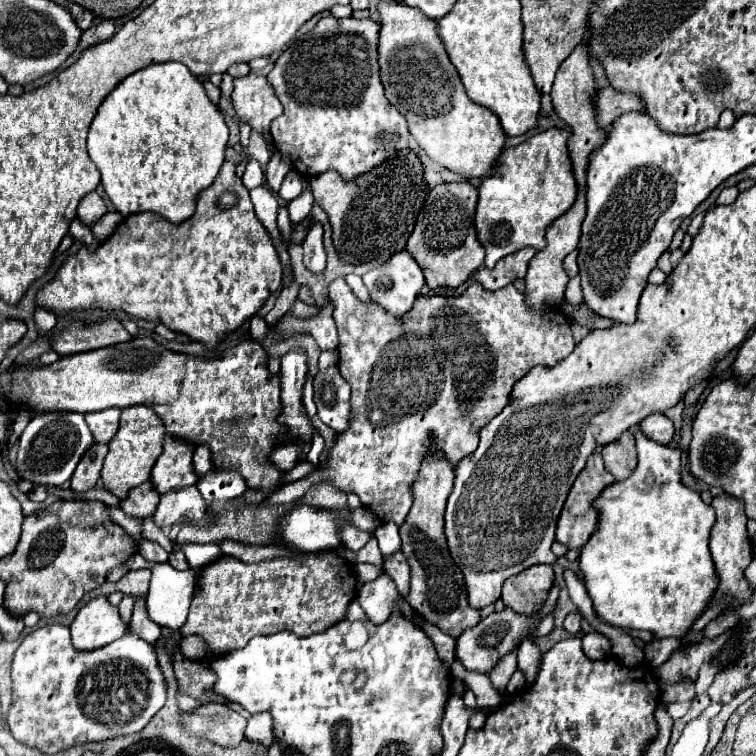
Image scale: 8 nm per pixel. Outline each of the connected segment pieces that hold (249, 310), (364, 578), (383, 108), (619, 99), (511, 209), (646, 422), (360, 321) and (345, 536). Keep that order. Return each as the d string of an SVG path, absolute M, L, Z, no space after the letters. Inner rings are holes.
M224 162L224 164L222 164L222 168L220 168L216 180L214 180L206 190L202 190L202 192L198 194L194 214L192 214L188 220L184 220L182 224L172 224L172 222L168 222L168 220L164 220L164 218L160 218L160 216L156 216L156 214L132 214L132 216L124 218L124 220L118 224L118 228L114 230L114 234L112 234L110 238L106 238L104 242L100 242L94 250L90 250L88 246L82 244L80 250L78 250L76 254L72 254L72 256L66 258L66 262L64 262L62 268L56 272L56 276L50 280L50 284L46 284L44 288L40 288L40 292L36 294L36 304L42 306L42 308L46 308L46 310L50 310L50 312L54 312L56 316L62 316L62 314L68 314L68 312L74 312L74 310L82 310L82 308L122 310L122 312L126 312L128 316L134 316L134 318L162 322L162 324L168 326L170 330L174 330L174 332L184 332L184 334L188 334L190 338L194 338L194 340L198 340L198 342L204 342L208 348L214 348L214 346L218 344L220 338L224 338L226 334L234 332L246 318L252 318L252 316L258 312L258 308L264 304L264 300L268 298L268 294L274 292L274 290L278 290L280 284L282 284L282 264L280 264L278 252L276 252L276 248L274 248L274 244L272 244L272 238L270 238L268 230L266 230L266 228L262 226L262 222L256 218L254 208L252 208L252 202L250 202L250 198L248 198L248 190L242 186L242 180L236 178L234 170L236 170L236 164L234 164L234 162ZM226 192L232 192L232 194L238 196L238 200L236 200L236 204L234 204L232 208L220 208L220 204L218 204L218 202L220 202L220 196L226 194Z
M358 564L356 566L356 574L358 574L360 582L370 582L370 580L374 580L380 574L380 570L370 566L370 564Z
M326 16L322 18L314 30L310 30L304 38L296 40L288 50L284 50L280 54L280 58L276 60L272 72L266 76L268 78L268 84L274 88L278 100L282 102L284 106L284 114L280 118L276 118L272 122L272 128L270 128L270 134L272 134L272 140L276 144L276 150L280 154L286 154L294 166L294 170L298 174L302 174L304 178L314 178L314 176L320 176L324 174L326 170L336 170L344 180L352 180L356 176L362 176L364 172L370 172L372 168L378 168L384 160L388 160L388 156L394 152L400 152L404 148L408 148L408 140L410 140L410 130L408 130L408 124L406 124L406 118L386 100L384 96L384 86L380 82L380 66L378 66L378 36L380 36L380 26L378 22L366 18L366 20L356 20L356 18L344 18L344 20L338 20L334 16Z
M602 88L598 90L598 94L594 96L594 108L596 108L596 122L600 124L600 128L608 126L614 122L614 118L618 118L620 114L626 112L642 112L644 104L640 102L640 98L632 96L632 94L622 94L616 92L614 88Z
M550 128L544 130L530 140L526 140L522 146L506 148L500 154L496 170L486 176L478 188L478 208L476 208L476 230L478 230L478 240L486 248L486 266L494 268L494 264L512 254L518 252L526 246L532 246L536 250L542 250L546 244L546 230L552 224L552 220L560 218L564 212L568 212L578 196L578 184L574 178L572 170L572 160L568 154L568 138L570 134L560 128Z
M652 414L640 420L638 428L644 432L644 436L650 436L654 442L668 444L674 438L674 424L664 414Z
M336 278L328 286L328 300L334 306L334 322L340 336L338 368L352 386L352 418L346 432L338 434L330 452L330 478L344 492L360 496L378 520L402 524L410 506L410 484L416 478L422 456L430 448L446 452L454 466L460 458L472 454L478 446L478 430L484 428L508 404L510 390L516 380L528 374L538 364L554 364L574 350L574 338L568 318L558 310L528 312L524 294L512 284L488 292L474 282L460 296L418 296L412 310L402 318L390 316L376 302L360 302L344 278ZM454 370L460 370L460 390L454 380Z
M344 526L340 536L342 536L342 542L344 542L350 550L354 550L354 552L358 552L358 550L363 548L366 542L372 538L372 536L370 536L370 532L362 532L362 530L352 528L352 526L350 526L350 528L348 528L348 526Z

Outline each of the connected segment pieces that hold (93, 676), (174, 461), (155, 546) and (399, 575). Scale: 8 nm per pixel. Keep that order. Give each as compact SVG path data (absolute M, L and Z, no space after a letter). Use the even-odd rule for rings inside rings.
M56 622L36 628L22 640L20 648L14 654L11 679L14 686L8 712L10 732L22 744L38 748L46 754L56 754L64 748L84 742L100 742L106 738L118 738L130 732L140 732L150 722L150 718L164 706L166 700L164 676L158 668L152 644L140 640L134 634L126 634L108 646L90 652L80 652L74 650L70 644L68 626Z
M166 436L164 452L156 460L150 476L150 484L158 494L188 488L190 484L198 482L198 476L192 470L192 452L194 448L186 442Z
M142 539L139 542L140 554L150 562L168 562L168 552L158 543Z
M396 552L394 556L390 556L384 562L384 570L394 580L398 592L402 596L406 596L408 594L408 580L410 580L410 566L408 566L406 558L402 556L402 552Z

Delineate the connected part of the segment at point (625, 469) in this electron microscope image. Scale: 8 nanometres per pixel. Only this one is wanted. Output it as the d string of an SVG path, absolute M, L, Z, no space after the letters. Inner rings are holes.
M628 430L620 436L620 440L602 446L602 458L608 472L614 474L616 480L624 480L636 468L634 434Z

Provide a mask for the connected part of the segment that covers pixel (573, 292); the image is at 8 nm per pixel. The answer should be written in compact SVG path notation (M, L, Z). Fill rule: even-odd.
M574 276L570 278L568 286L566 286L566 292L564 292L564 300L572 306L580 306L584 304L584 296L582 296L582 286L580 286L580 276Z

